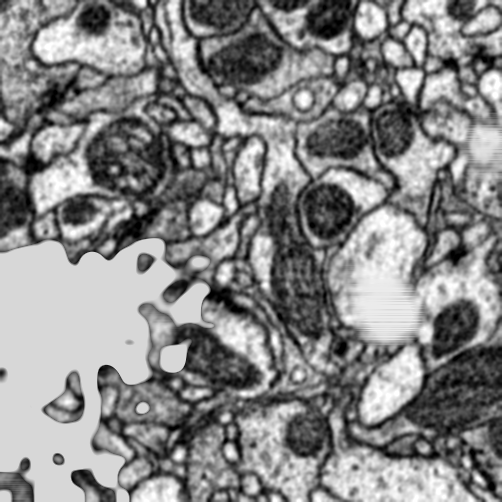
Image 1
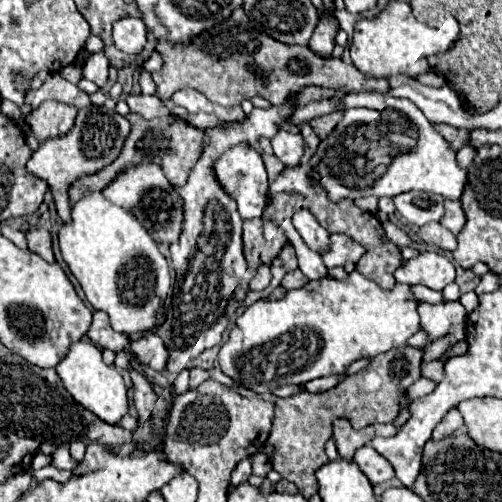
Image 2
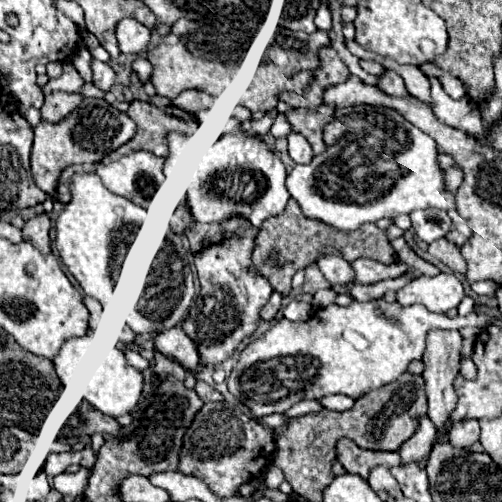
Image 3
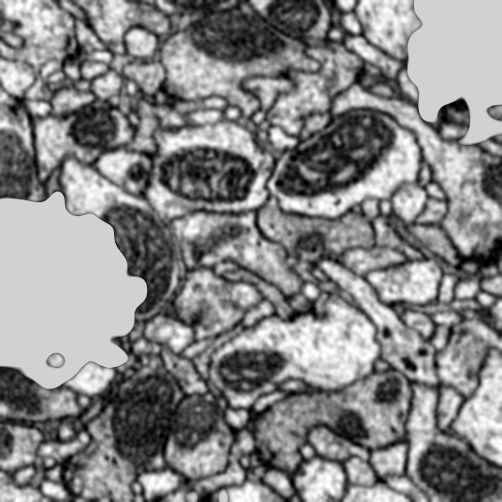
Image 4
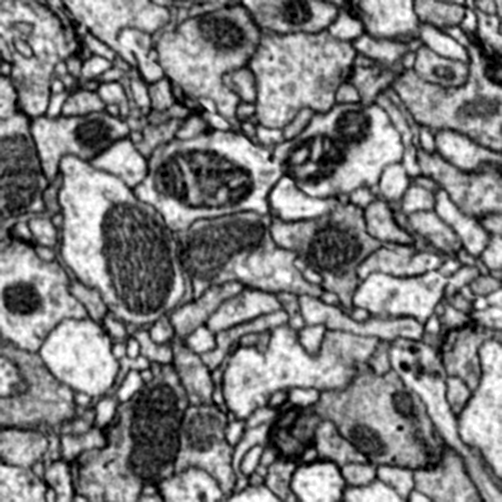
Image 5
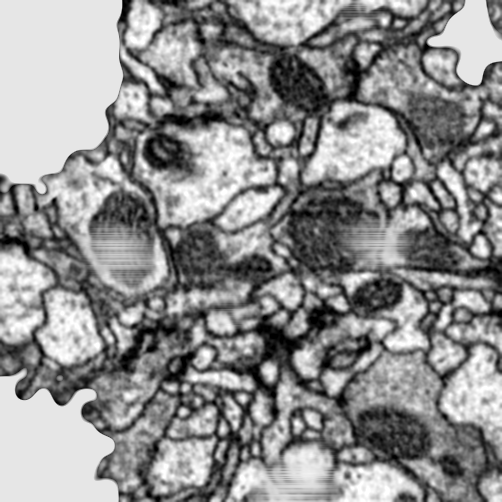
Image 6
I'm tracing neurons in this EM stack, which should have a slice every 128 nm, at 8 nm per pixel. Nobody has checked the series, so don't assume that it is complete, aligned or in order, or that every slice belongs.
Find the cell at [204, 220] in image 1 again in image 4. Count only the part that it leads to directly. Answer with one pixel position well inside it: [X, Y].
[407, 351]

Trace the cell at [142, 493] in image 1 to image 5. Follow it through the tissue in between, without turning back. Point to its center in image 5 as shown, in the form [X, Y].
[319, 486]

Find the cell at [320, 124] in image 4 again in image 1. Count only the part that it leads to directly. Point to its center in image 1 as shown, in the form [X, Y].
[160, 113]

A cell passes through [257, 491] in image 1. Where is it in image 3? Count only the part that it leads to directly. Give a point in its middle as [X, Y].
[275, 477]

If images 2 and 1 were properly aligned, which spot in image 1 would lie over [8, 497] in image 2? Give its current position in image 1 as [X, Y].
[487, 489]

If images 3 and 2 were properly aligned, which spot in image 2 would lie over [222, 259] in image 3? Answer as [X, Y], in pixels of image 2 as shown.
[200, 256]

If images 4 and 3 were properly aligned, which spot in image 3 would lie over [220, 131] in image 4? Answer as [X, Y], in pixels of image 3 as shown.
[235, 141]

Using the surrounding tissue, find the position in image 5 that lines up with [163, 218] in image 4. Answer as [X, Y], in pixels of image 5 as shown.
[171, 223]

